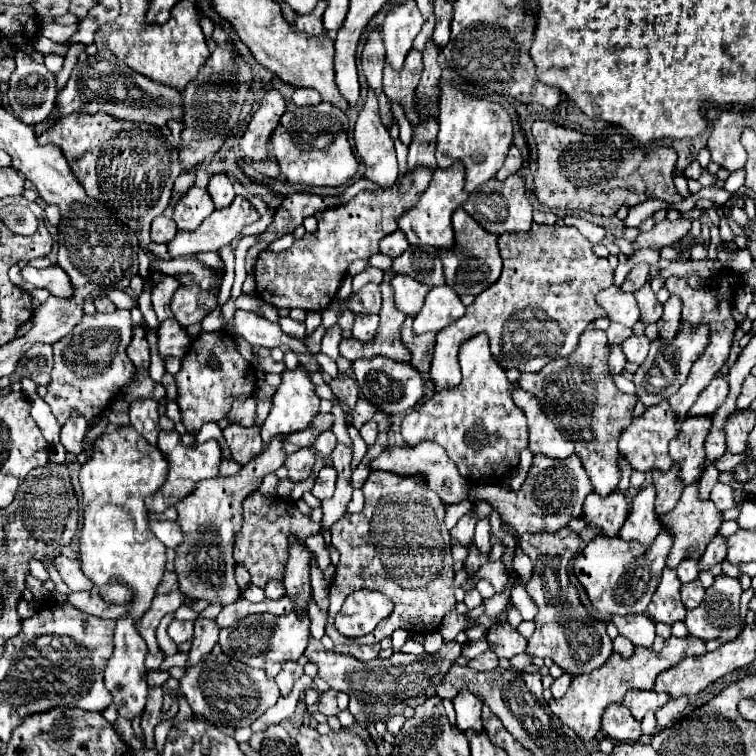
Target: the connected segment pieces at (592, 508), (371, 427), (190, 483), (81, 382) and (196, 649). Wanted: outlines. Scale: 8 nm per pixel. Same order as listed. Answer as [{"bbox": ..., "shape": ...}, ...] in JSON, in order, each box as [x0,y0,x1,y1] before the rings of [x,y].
[{"bbox":[584,492,628,536],"shape":[[[614,492],[610,496],[588,494],[584,502],[584,520],[588,526],[594,526],[604,536],[618,536],[628,514],[628,502],[622,494]]]},{"bbox":[360,420,378,446],"shape":[[[374,420],[366,422],[366,424],[360,428],[360,436],[364,438],[364,442],[366,442],[368,446],[372,446],[372,444],[376,442],[376,436],[378,436],[378,426],[376,426],[376,422],[374,422]]]},{"bbox":[146,430,222,514],"shape":[[[160,430],[160,434],[158,434],[158,448],[166,454],[166,458],[170,462],[170,470],[168,470],[166,482],[156,492],[156,496],[150,496],[146,500],[148,512],[162,514],[166,508],[170,508],[176,502],[180,502],[186,496],[190,496],[200,480],[204,480],[204,478],[216,478],[218,476],[218,466],[222,462],[222,450],[220,450],[220,444],[216,440],[208,440],[204,444],[198,444],[194,450],[190,450],[190,448],[182,446],[178,432],[162,432]]]},{"bbox":[44,310,134,424],"shape":[[[114,310],[110,314],[84,314],[82,322],[74,326],[64,340],[54,346],[52,382],[44,402],[52,408],[52,414],[60,424],[68,420],[72,410],[78,410],[88,422],[100,416],[110,400],[130,384],[134,378],[134,364],[130,362],[126,348],[132,342],[130,310]]]},{"bbox":[186,618,220,668],"shape":[[[198,618],[194,622],[194,640],[192,640],[192,648],[188,652],[188,662],[186,662],[186,668],[190,664],[198,664],[202,660],[204,654],[208,654],[216,642],[218,642],[218,632],[220,628],[216,626],[214,620],[208,620],[208,618]]]}]

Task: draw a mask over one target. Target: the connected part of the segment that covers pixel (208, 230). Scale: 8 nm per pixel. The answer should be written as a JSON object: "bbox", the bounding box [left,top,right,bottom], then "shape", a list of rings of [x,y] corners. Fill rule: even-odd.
{"bbox":[168,196,260,258],"shape":[[[236,196],[234,202],[222,210],[214,210],[212,216],[208,216],[196,230],[192,232],[176,232],[174,240],[168,242],[168,254],[172,258],[178,258],[178,256],[192,256],[192,254],[198,254],[198,252],[218,252],[222,246],[230,244],[240,232],[244,226],[256,222],[260,218],[258,210],[244,198]]]}

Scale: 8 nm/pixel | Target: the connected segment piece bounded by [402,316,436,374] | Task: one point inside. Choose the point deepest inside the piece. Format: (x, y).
(421, 347)

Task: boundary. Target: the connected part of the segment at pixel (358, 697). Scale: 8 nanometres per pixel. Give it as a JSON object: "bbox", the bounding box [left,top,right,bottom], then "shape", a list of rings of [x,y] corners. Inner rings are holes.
{"bbox":[304,636,462,722],"shape":[[[310,636],[304,656],[318,666],[318,676],[322,680],[326,680],[330,684],[330,688],[348,694],[348,698],[350,698],[348,710],[358,722],[368,722],[368,720],[386,722],[390,716],[402,714],[406,706],[416,708],[416,706],[424,704],[424,700],[432,698],[434,692],[436,692],[436,686],[444,680],[446,672],[450,670],[452,662],[460,656],[460,652],[462,652],[462,644],[448,642],[436,654],[440,660],[428,660],[428,656],[424,660],[418,660],[418,656],[416,656],[414,662],[396,664],[396,666],[390,664],[390,660],[378,660],[376,658],[376,660],[370,660],[370,662],[360,662],[352,656],[346,656],[346,672],[338,674],[334,668],[340,666],[342,656],[332,654],[330,650],[326,650],[322,646],[320,640]],[[334,662],[338,662],[338,664],[334,664]]]}

